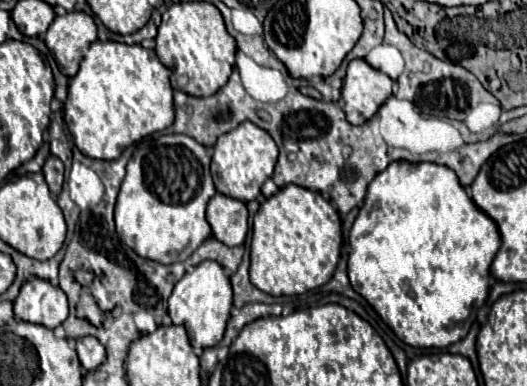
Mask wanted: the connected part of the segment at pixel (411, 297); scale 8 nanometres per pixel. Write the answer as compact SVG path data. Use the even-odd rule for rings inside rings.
M398 160L368 184L364 208L350 230L350 244L350 284L394 334L414 348L446 348L468 334L474 312L486 302L490 264L500 250L502 238L496 222L470 200L450 168L434 162L412 164Z

